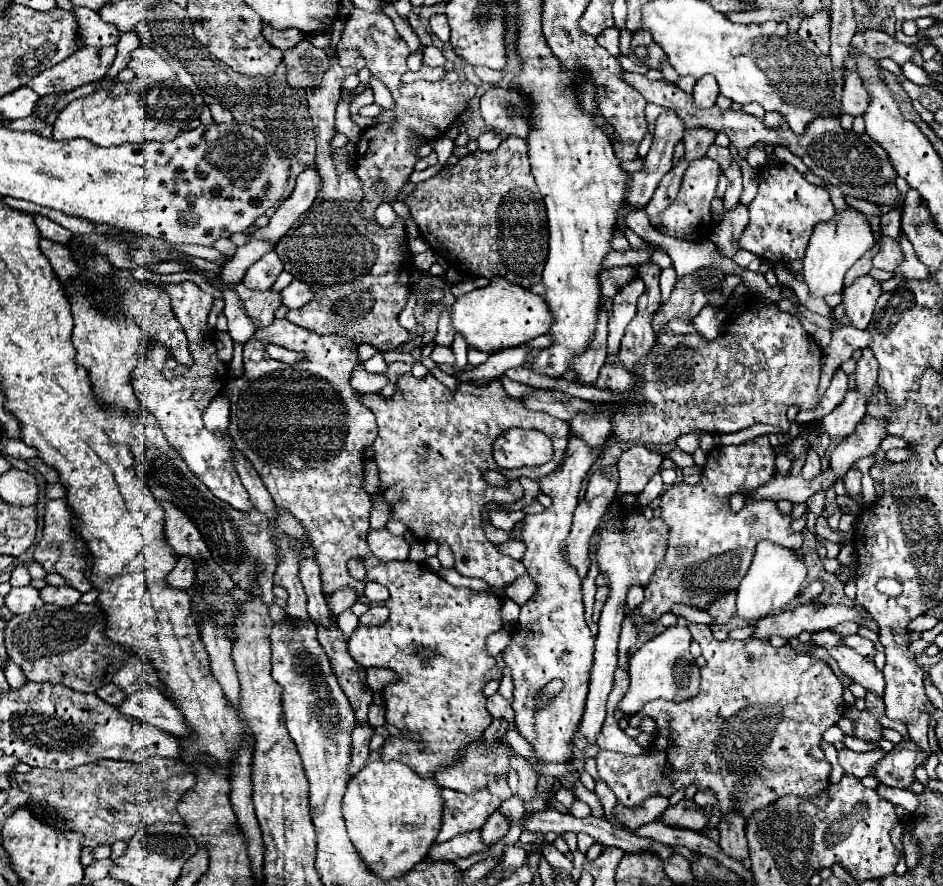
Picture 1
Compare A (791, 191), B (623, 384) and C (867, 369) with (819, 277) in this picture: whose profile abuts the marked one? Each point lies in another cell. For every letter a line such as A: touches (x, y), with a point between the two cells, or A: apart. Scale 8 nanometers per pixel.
A: touches (812, 232)
B: apart
C: apart

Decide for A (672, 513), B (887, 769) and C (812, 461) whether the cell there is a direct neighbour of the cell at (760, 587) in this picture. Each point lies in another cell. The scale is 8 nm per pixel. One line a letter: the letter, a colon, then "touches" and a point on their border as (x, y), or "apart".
A: touches (754, 554)
B: apart
C: apart

